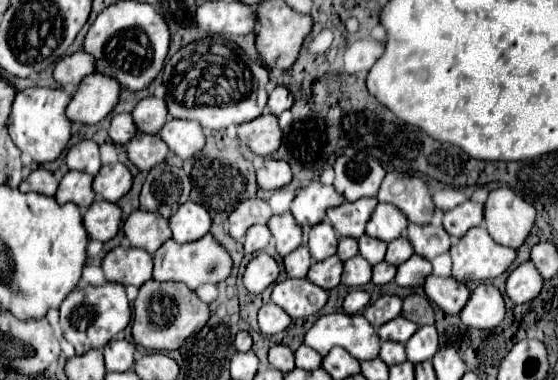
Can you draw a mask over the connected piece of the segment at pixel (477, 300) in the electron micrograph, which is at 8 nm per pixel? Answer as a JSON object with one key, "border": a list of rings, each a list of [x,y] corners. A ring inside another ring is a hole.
{"border":[[[491,283],[479,285],[473,293],[465,309],[461,311],[461,321],[467,327],[475,329],[495,329],[505,317],[505,301],[497,287]]]}

